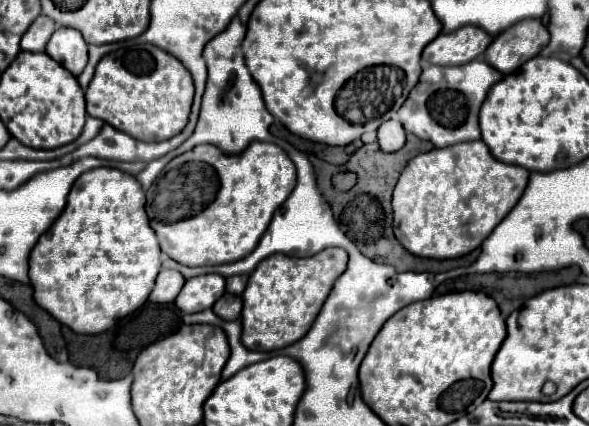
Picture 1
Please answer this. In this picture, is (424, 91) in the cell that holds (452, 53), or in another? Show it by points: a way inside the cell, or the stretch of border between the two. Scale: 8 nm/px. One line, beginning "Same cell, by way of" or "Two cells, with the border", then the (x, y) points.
Two cells, with the border (425, 64), (446, 67), (462, 66), (467, 62), (476, 60), (477, 58), (483, 56)

